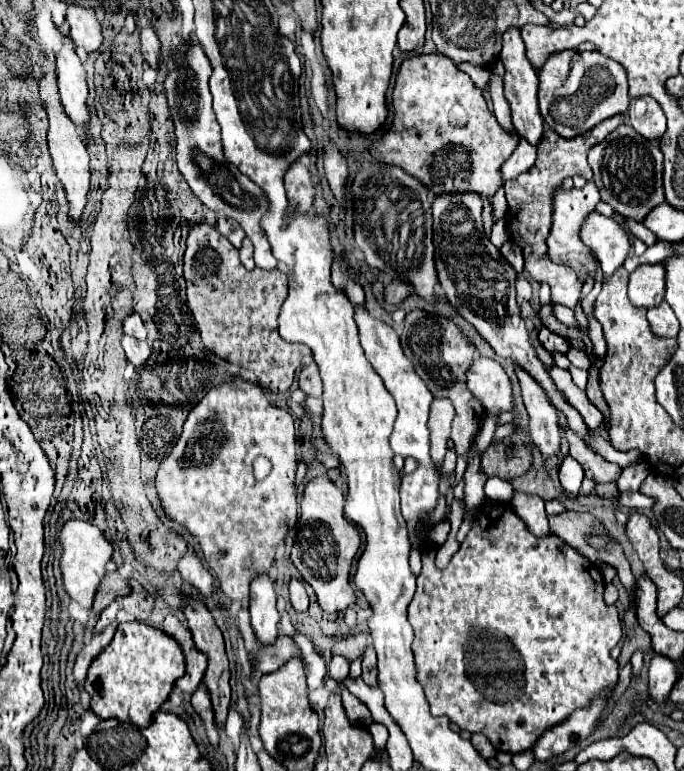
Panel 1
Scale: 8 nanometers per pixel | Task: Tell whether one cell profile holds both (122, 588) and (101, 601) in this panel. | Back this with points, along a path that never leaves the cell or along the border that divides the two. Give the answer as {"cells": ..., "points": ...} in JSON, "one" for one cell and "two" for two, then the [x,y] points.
{"cells":"one","points":[[111,594]]}

